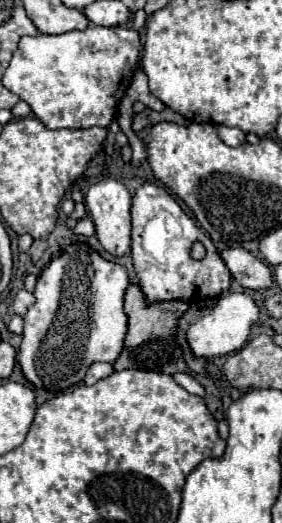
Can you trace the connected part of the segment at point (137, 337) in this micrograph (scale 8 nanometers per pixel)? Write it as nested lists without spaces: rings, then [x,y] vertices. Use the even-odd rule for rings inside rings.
[[[131,284],[125,294],[125,312],[129,316],[129,332],[125,336],[125,348],[115,362],[117,370],[125,368],[139,368],[139,370],[155,370],[165,374],[185,372],[193,374],[183,360],[183,352],[177,344],[177,326],[181,316],[191,308],[189,302],[183,300],[167,300],[159,304],[151,304],[139,284]]]

